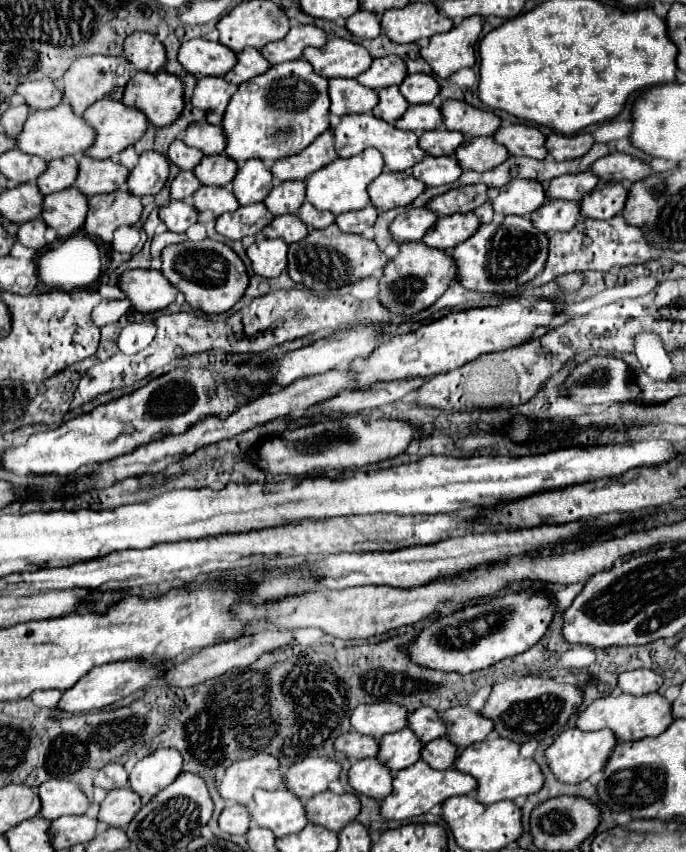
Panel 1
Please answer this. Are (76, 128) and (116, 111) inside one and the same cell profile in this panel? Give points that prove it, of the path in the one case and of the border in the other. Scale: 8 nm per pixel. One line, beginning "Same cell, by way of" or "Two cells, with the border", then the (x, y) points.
Two cells, with the border (83, 117), (86, 123), (93, 127), (96, 134), (93, 146), (87, 150), (86, 155)

